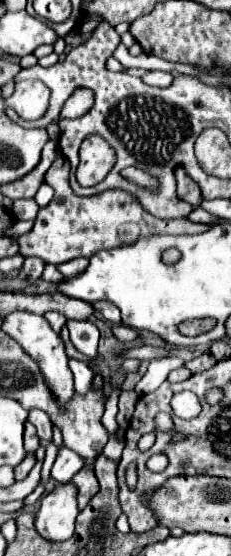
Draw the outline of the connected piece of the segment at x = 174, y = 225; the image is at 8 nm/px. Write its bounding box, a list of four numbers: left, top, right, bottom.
[17,156,211,264]

